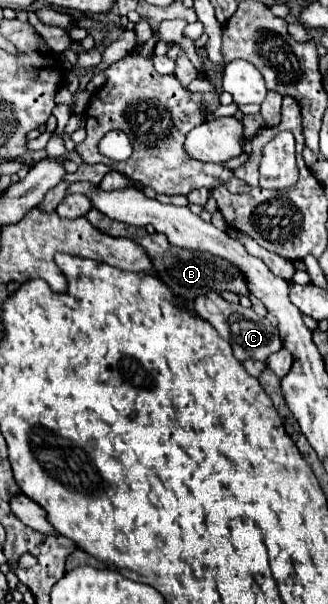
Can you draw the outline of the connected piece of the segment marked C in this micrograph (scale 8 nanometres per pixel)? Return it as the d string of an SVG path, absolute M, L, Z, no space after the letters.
M209 291L209 293L201 295L201 297L197 297L193 301L193 307L233 347L233 353L235 353L235 357L239 361L245 361L245 359L267 361L267 357L271 353L277 353L281 349L281 339L279 339L277 327L273 327L265 317L259 317L253 309L245 309L239 303L235 305L235 303L225 301L217 291Z

